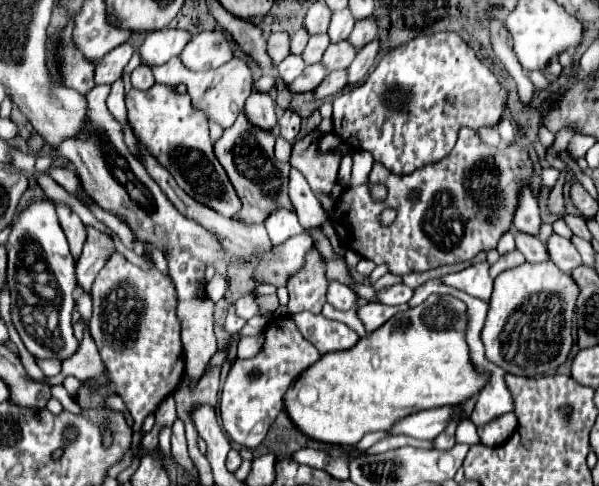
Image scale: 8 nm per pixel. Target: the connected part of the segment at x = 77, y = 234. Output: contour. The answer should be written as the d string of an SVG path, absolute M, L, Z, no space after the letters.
M57 204L57 216L59 216L59 224L67 236L71 254L77 262L77 254L81 254L81 248L85 242L85 226L79 220L79 216L75 212L71 212L71 208L65 204Z

